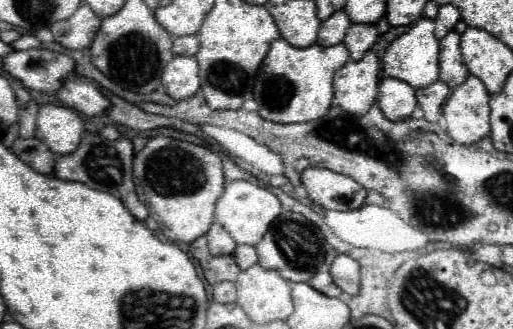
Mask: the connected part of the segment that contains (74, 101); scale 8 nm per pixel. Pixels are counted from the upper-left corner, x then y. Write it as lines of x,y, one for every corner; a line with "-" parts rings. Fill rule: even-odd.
63,80
57,98
65,106
87,116
101,114
109,108
109,100
101,94
101,90
93,82
87,80

